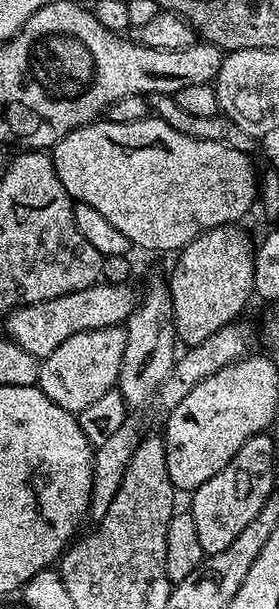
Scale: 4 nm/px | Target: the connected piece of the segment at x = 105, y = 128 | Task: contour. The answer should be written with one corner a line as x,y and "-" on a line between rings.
106,118
93,120
92,123
70,130
66,138
59,140
50,149
50,155
54,162
54,170
58,170
58,180
62,186
66,186
66,194
70,194
76,204
94,206
102,218
107,218
114,227
121,233
126,234
129,245
145,248
148,252
172,252
179,253
190,242
194,242
203,232
209,232
215,228
235,225
247,214
258,200
258,168
252,165
253,157
247,152
230,150
230,146
222,146
222,142
206,142
205,140
195,140
186,134
178,134
174,126
166,126
166,122
149,118
138,122
110,122

